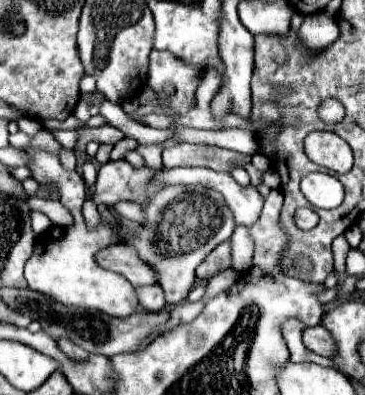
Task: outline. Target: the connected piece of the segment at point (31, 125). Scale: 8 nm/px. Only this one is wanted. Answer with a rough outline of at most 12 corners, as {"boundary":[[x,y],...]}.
{"boundary":[[20,118],[16,124],[24,134],[34,136],[44,130],[34,118]]}

